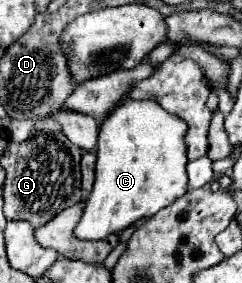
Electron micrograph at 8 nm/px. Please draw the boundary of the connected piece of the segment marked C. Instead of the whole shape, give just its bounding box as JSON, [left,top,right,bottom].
[74,100,188,240]

